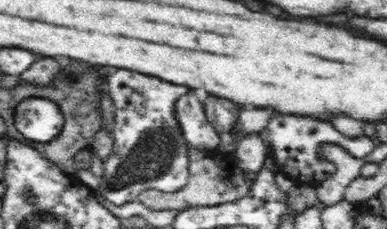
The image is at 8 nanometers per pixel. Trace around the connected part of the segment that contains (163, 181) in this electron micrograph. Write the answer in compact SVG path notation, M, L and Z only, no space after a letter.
M116 70L108 76L108 97L114 103L113 152L104 163L101 184L95 190L100 202L122 206L137 200L143 190L174 192L181 189L189 175L190 144L182 136L175 112L178 98L188 90L140 72Z

